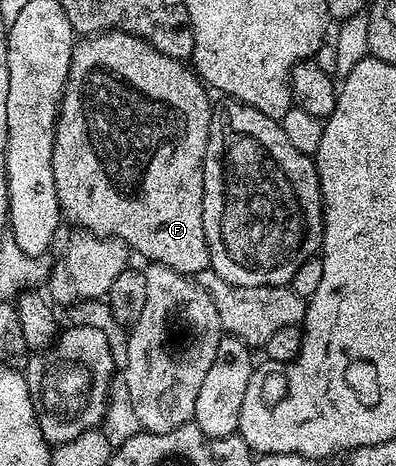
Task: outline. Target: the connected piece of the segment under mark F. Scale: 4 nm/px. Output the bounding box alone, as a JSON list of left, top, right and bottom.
[52,32,214,278]

